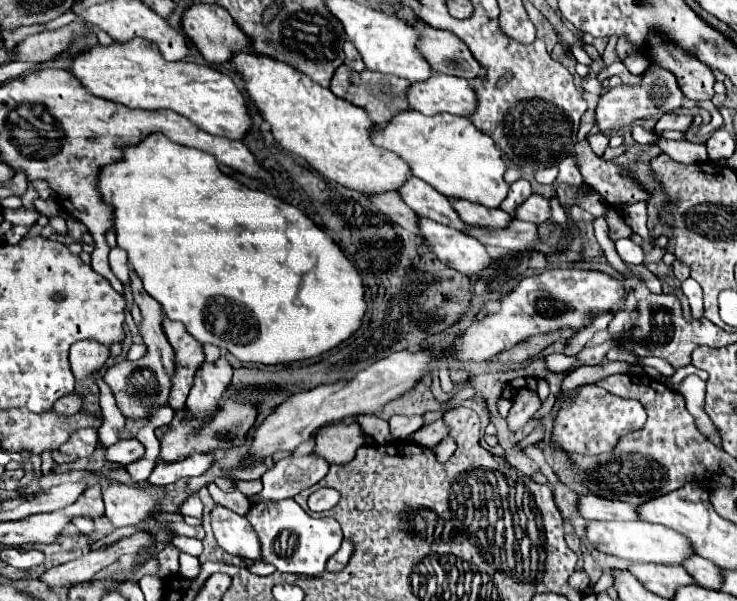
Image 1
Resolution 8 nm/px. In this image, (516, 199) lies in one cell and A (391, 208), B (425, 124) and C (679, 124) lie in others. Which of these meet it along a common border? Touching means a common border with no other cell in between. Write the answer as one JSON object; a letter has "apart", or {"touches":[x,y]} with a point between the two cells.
{"A":"apart","B":{"touches":[506,196]},"C":"apart"}

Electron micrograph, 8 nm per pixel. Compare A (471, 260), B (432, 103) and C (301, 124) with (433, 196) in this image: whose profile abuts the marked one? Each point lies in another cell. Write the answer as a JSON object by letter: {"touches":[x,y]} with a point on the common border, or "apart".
{"A":{"touches":[443,224]},"B":"apart","C":{"touches":[404,184]}}

